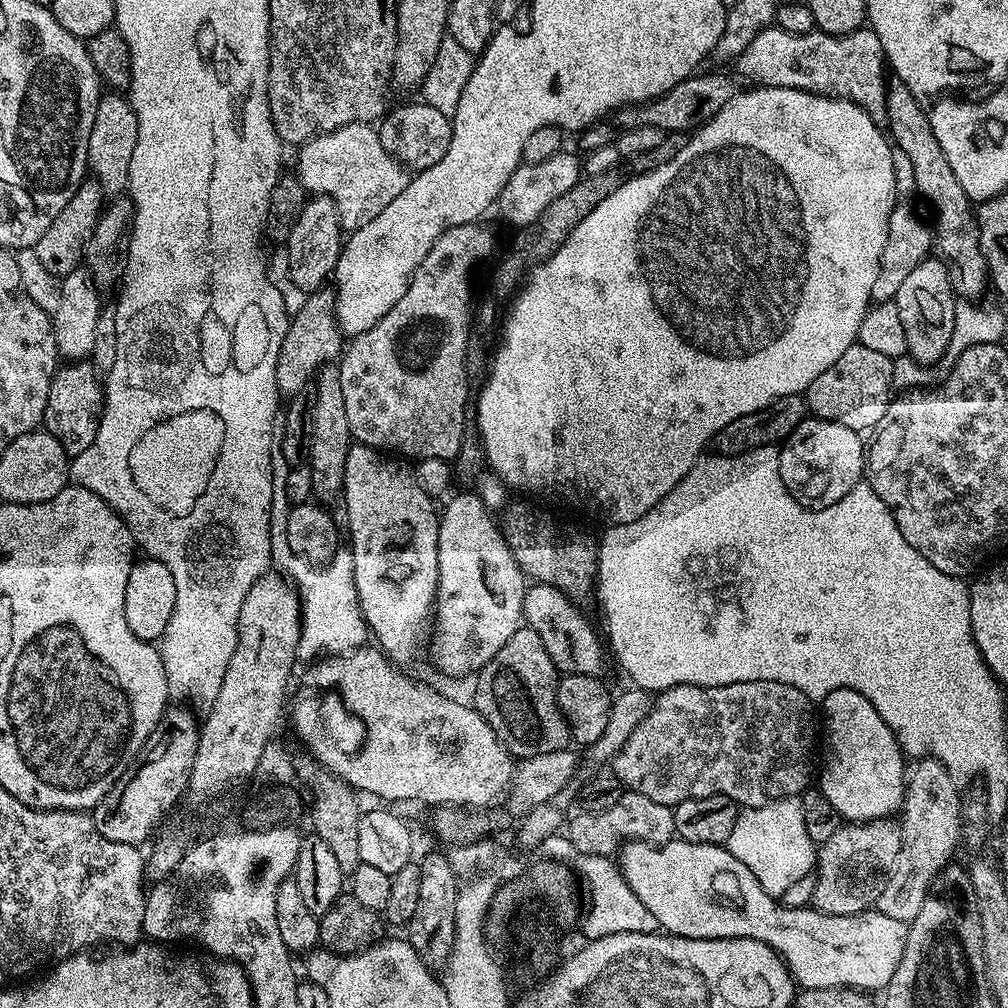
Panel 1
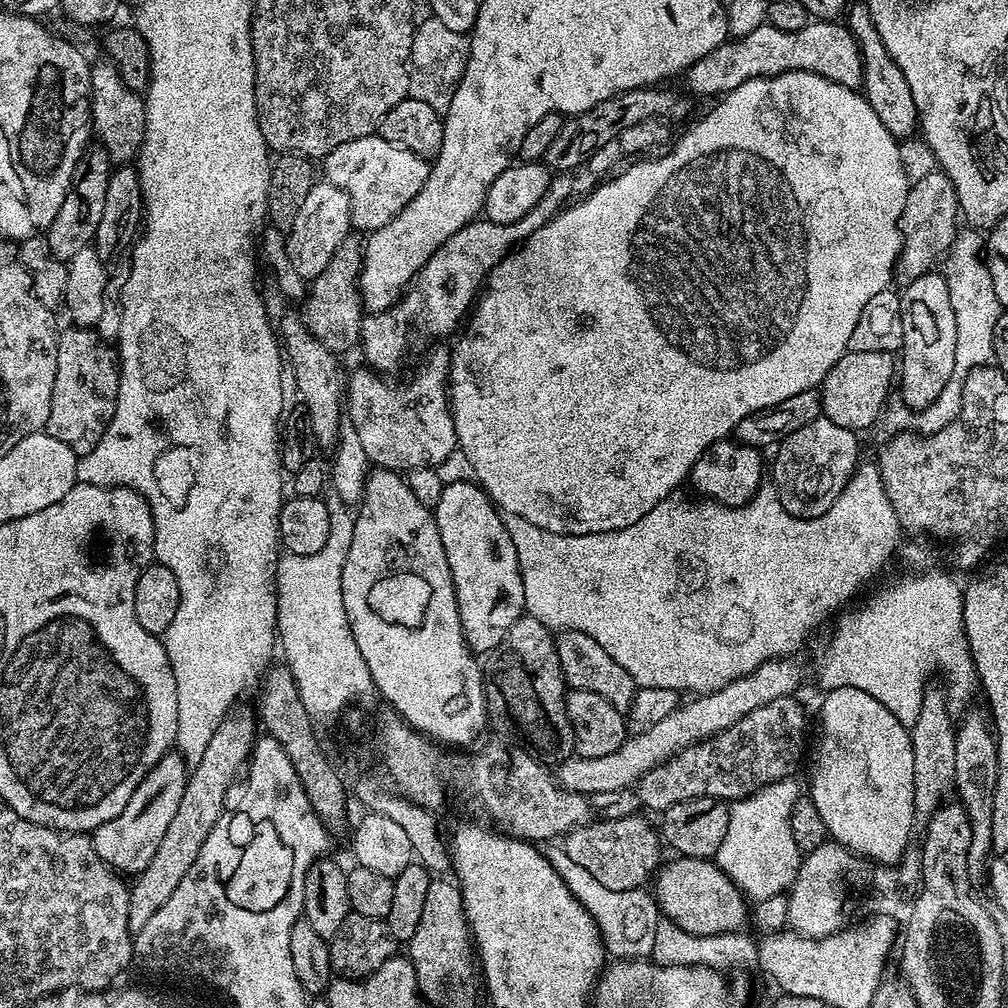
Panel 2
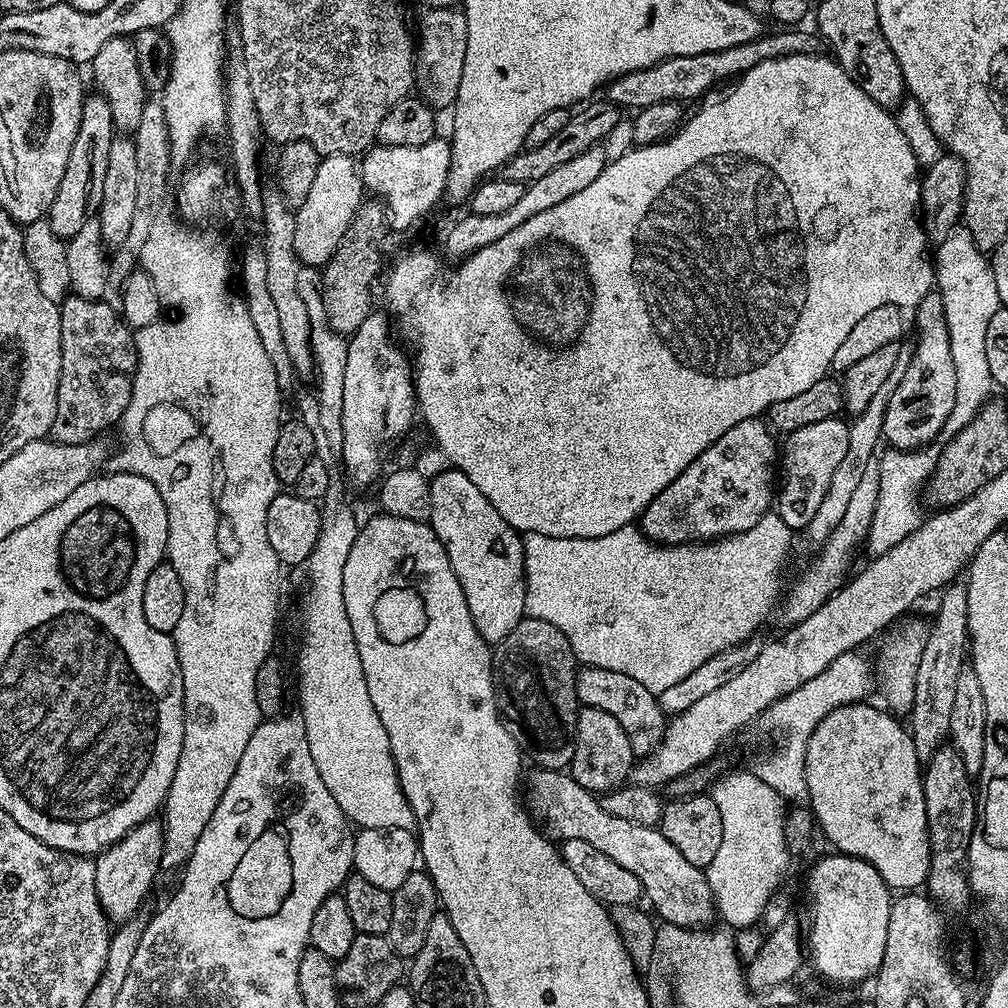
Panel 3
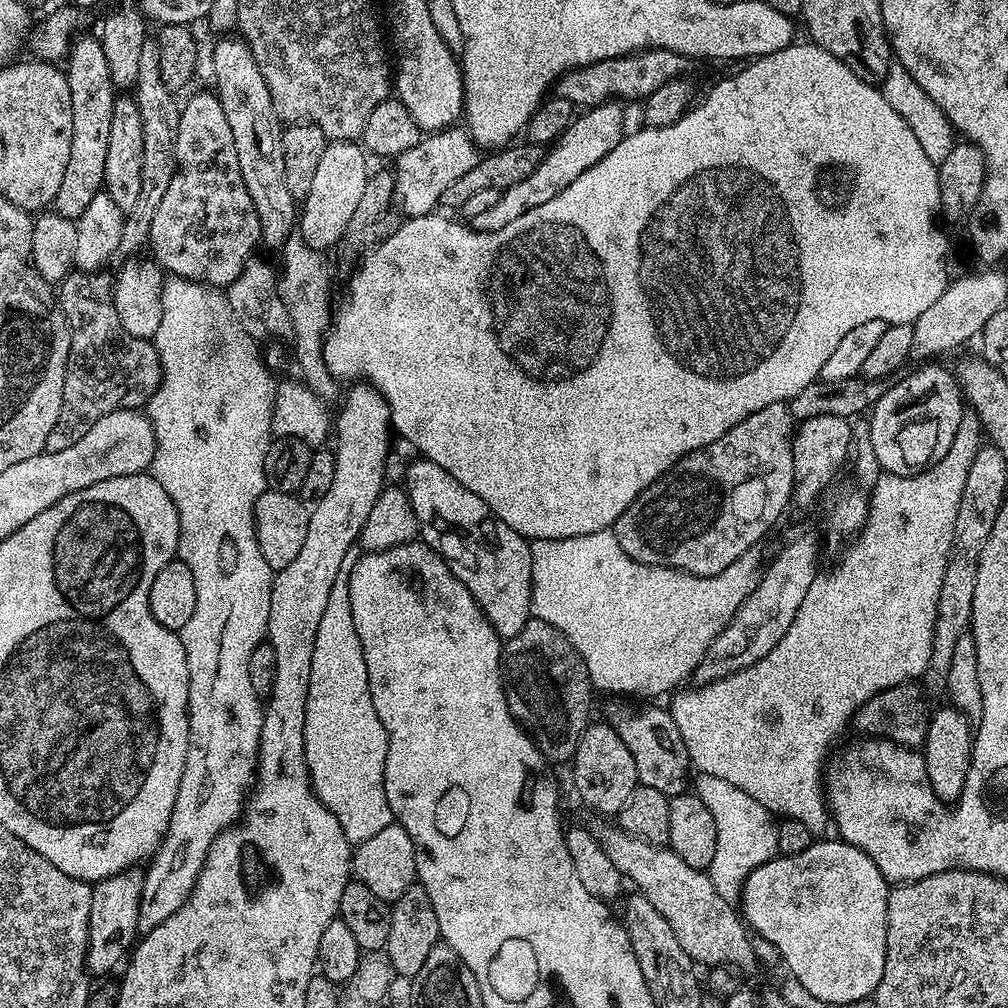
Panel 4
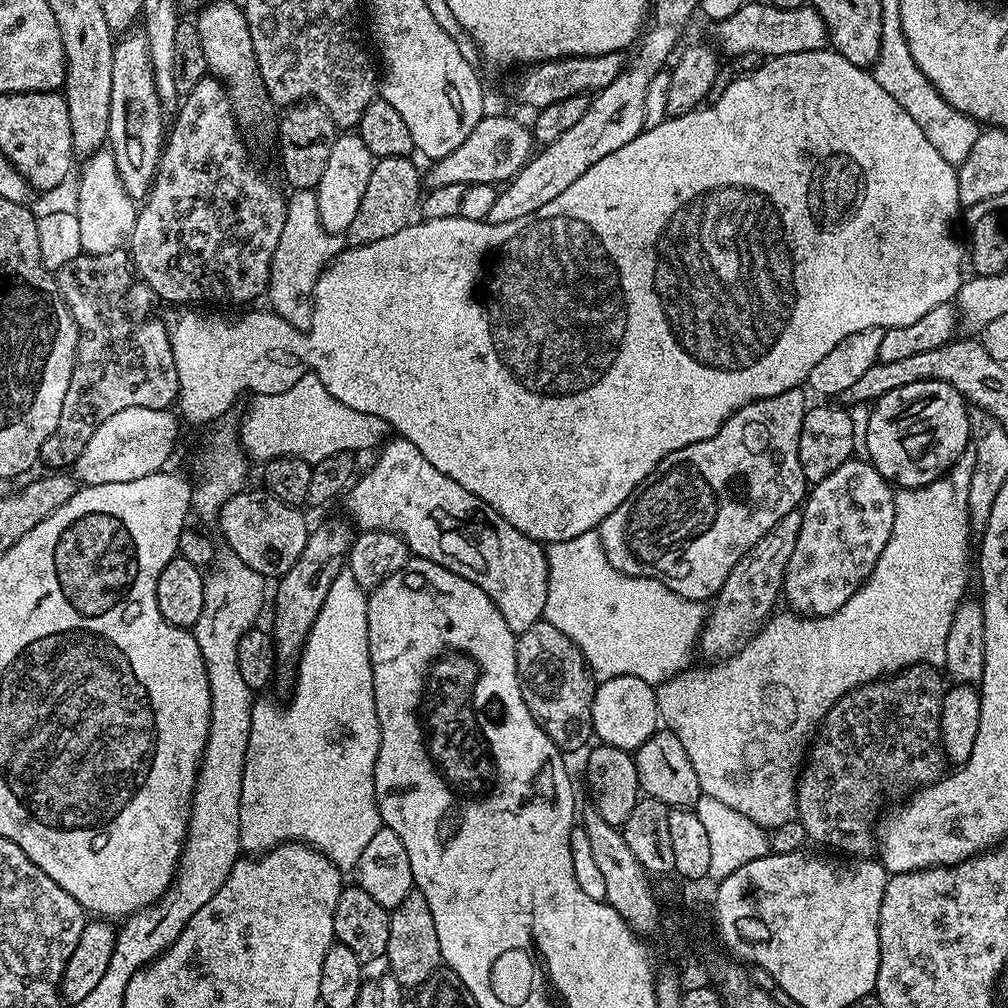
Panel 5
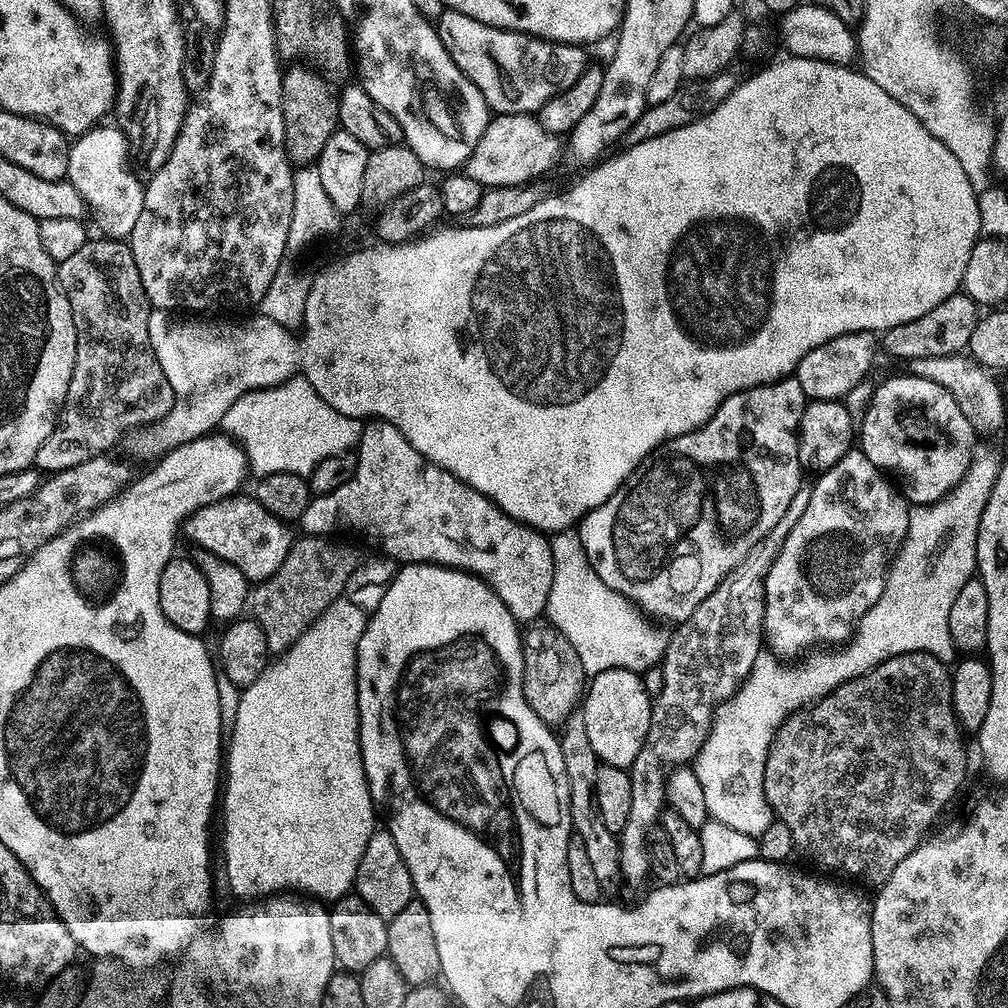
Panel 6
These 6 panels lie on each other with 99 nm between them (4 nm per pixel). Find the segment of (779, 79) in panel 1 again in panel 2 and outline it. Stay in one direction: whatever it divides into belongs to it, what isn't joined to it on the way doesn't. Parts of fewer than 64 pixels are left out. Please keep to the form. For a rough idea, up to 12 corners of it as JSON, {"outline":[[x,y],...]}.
{"outline":[[766,22],[725,40],[686,73],[693,97],[759,76],[818,74],[859,89],[847,23]]}

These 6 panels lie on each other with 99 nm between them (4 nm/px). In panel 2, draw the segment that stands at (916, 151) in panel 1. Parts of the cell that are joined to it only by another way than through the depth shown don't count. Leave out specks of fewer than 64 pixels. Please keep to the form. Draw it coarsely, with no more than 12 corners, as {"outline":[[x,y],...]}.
{"outline":[[867,3],[847,9],[860,47],[862,95],[892,136],[920,123],[914,94]]}

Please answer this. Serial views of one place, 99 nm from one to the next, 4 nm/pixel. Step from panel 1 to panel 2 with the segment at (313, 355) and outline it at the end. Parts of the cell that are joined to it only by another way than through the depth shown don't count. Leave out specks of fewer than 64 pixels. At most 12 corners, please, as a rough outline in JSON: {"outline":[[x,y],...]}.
{"outline":[[361,237],[307,285],[302,315],[326,350],[360,343]]}

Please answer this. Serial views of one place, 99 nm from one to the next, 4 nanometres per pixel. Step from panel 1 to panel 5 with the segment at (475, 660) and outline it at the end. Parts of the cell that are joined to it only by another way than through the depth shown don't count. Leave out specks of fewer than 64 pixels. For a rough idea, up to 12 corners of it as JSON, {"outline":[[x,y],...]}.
{"outline":[[388,438],[346,493],[365,532],[541,620],[545,545]]}

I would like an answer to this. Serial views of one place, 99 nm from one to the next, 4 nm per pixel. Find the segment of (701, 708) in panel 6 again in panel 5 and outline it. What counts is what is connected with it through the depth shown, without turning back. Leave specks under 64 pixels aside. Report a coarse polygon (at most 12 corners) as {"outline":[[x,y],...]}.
{"outline":[[802,511],[778,518],[708,608],[699,655],[735,656],[781,599]]}

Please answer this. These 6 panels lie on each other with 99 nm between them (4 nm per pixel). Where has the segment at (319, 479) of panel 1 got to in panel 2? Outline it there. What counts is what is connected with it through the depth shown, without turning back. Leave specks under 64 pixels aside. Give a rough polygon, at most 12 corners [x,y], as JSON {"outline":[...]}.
{"outline":[[299,311],[278,320],[317,449],[335,449],[346,408],[337,353]]}

